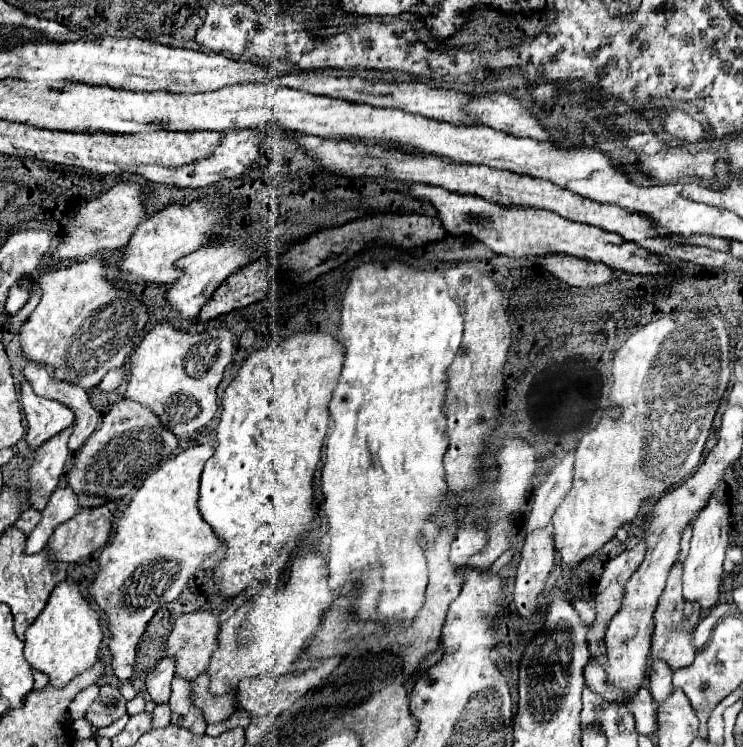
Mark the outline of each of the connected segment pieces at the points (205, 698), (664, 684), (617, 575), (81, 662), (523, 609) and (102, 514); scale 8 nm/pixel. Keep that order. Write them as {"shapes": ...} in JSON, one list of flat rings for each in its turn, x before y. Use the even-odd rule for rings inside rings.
{"shapes":[[[200,674,192,680,190,696,194,706,202,712,206,724,218,724,236,712,236,690,224,696,212,696,208,690,208,674]],[[656,662,648,676,648,688,656,704,662,704,672,694,672,670,666,664]],[[640,542,636,548,622,552,618,558,612,558,596,586,596,620,590,626,588,632,588,650,596,658,604,658,604,634,606,628,616,616,616,610,620,610,620,600,624,596,624,584,630,580,632,572,642,564,646,552,646,542]],[[64,580,54,588,48,598,46,608,40,612,36,622,26,630,24,658,32,670,44,672,48,684,54,688,64,688,74,676,92,668,98,660,98,650,102,642,100,616,82,596,80,586,72,580]],[[550,528,532,532,522,548,522,560,516,574,514,604,522,618,532,618,540,608,538,598,544,594,546,580,556,564]],[[108,502,100,508,84,508,74,518,60,524,48,540,48,558,70,564,94,554,110,536,114,510,116,502]]]}

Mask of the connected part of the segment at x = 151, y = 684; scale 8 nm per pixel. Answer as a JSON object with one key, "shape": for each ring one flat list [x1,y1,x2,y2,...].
{"shape":[[164,658,160,664,148,672,146,676,146,692,150,694,150,700,154,704,166,704,170,698,170,682,174,674,174,660]]}

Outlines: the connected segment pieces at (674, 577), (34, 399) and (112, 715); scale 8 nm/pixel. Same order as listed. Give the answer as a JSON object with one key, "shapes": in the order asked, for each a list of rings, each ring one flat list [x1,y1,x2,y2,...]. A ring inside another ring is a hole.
{"shapes":[[[676,561,672,566,666,584,666,592,662,594,658,608,654,612,652,650,650,650,650,662,648,662,648,664,652,664,656,660,664,660,672,670,692,664,692,660,696,656,696,648,692,644,692,634,694,634,694,628,696,628,696,624,699,624,703,615,699,604,684,602,684,598,682,598,682,582,680,582,682,565,681,562]],[[28,382,22,384,20,400,24,406,24,414,28,420,28,434,26,442,32,450,38,450,44,442,52,436,60,434,74,422,74,412,68,410,64,404,36,396]],[[100,684,100,696,90,704,84,718,96,728,104,728,124,714,126,714,126,700,120,694,120,690,110,684]]]}

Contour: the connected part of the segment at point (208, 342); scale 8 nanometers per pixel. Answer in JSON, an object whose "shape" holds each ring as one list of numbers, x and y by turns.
{"shape":[[164,322,156,324,144,336,144,340,136,346,134,354,128,360,128,386,126,386,124,396,128,400,144,404,152,412,156,412,158,420,170,432,174,432,176,438,196,432,198,428,206,426,216,414,216,408,218,408,216,406,216,388,222,380,224,368,232,362,232,354,234,354,232,338,234,338,232,332,226,328,214,328,214,330,206,330,202,334,186,334]]}

